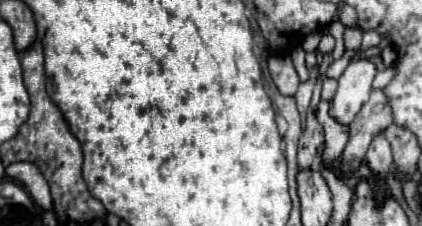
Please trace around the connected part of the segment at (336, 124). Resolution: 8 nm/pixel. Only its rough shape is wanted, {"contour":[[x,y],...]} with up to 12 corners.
{"contour":[[320,101],[316,115],[326,133],[324,161],[332,165],[348,143],[348,125]]}

